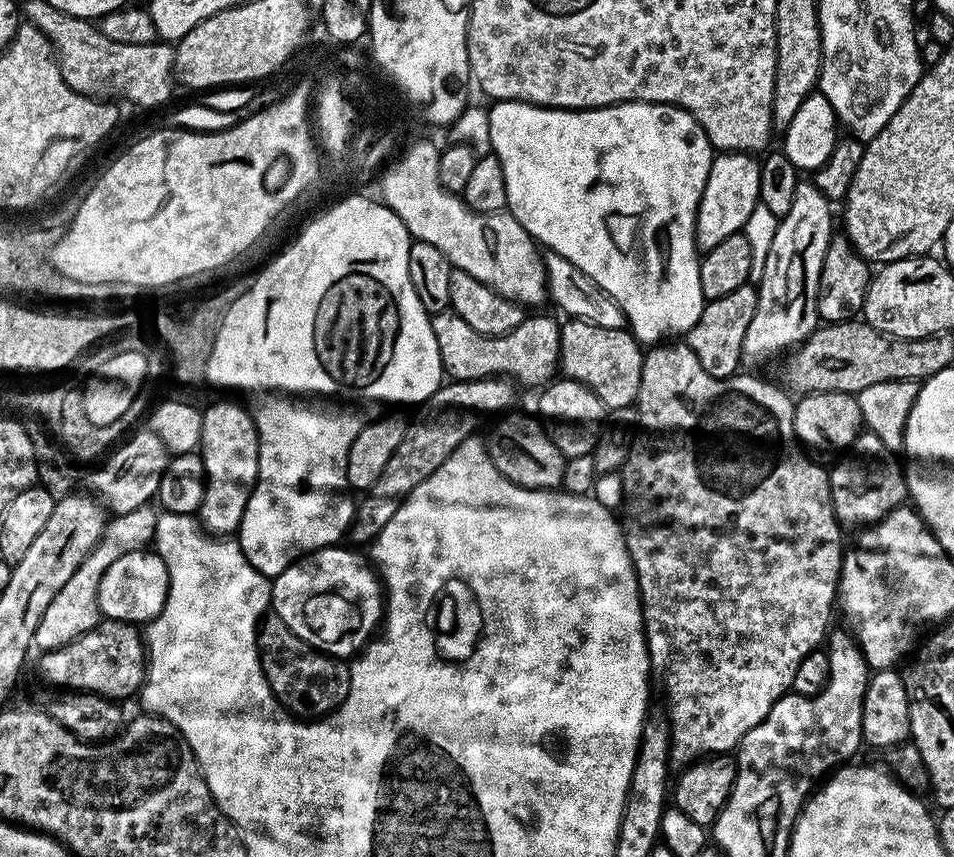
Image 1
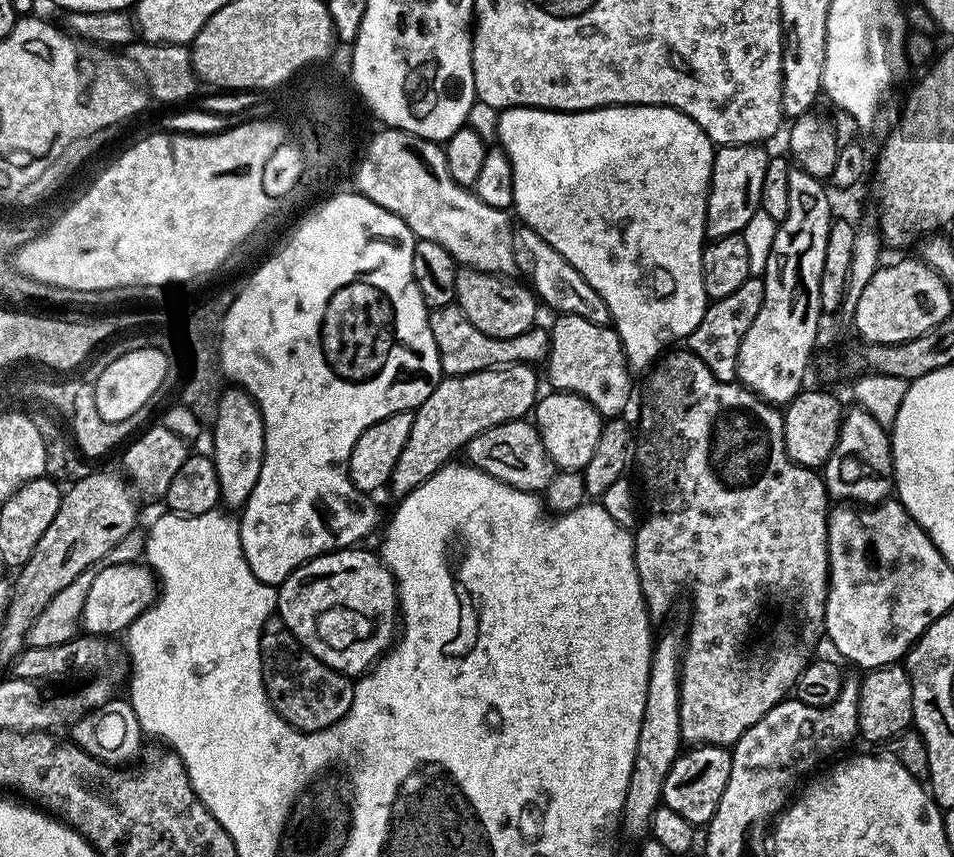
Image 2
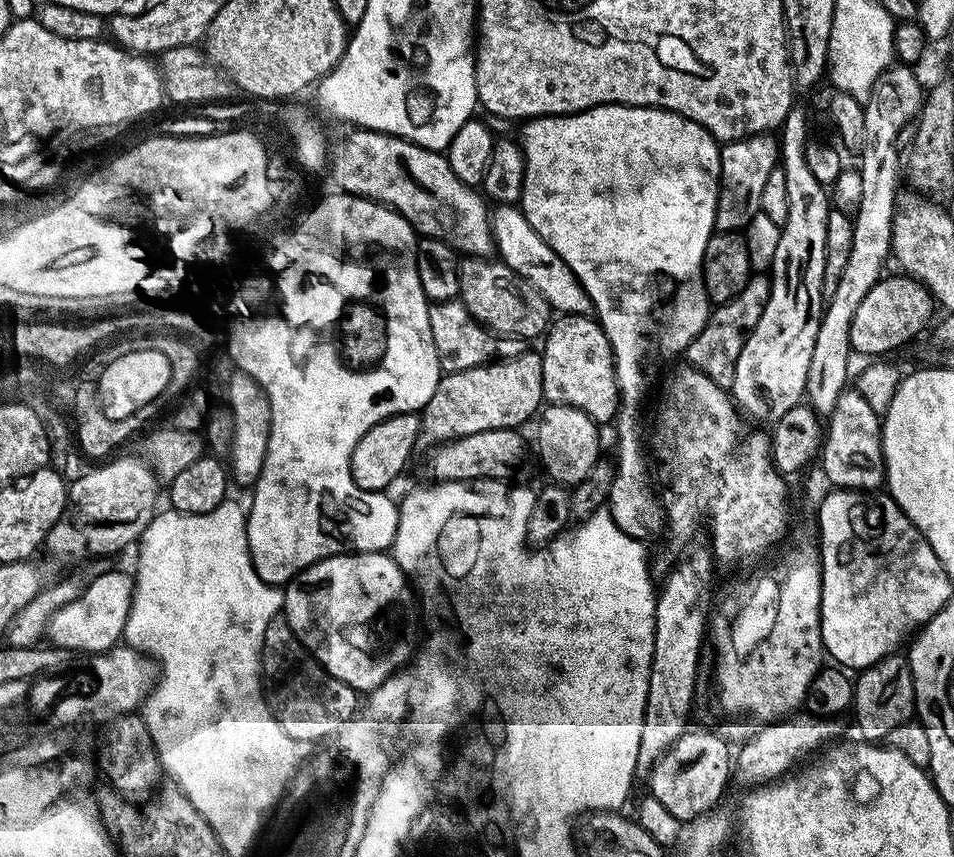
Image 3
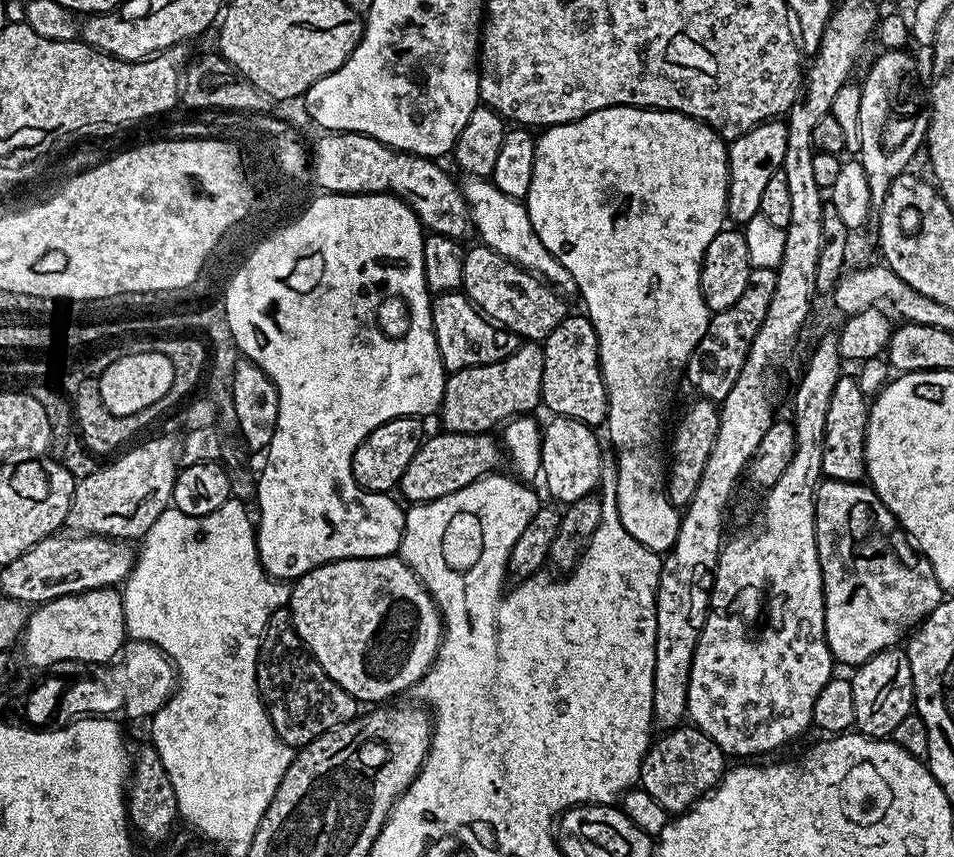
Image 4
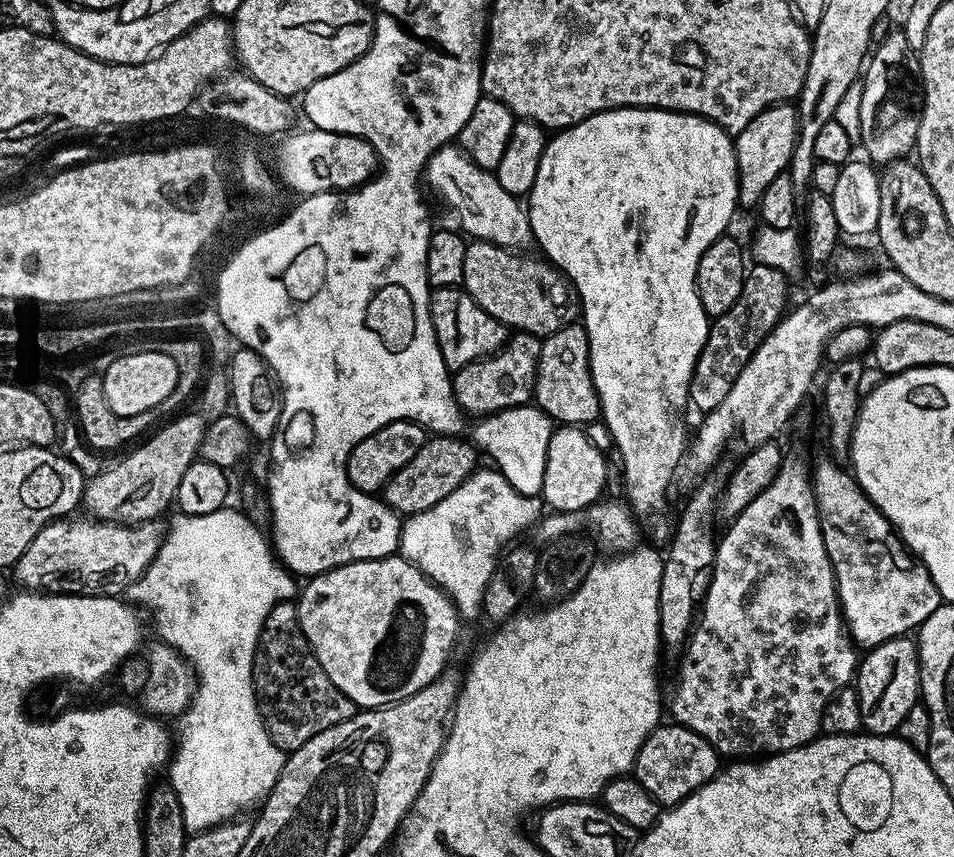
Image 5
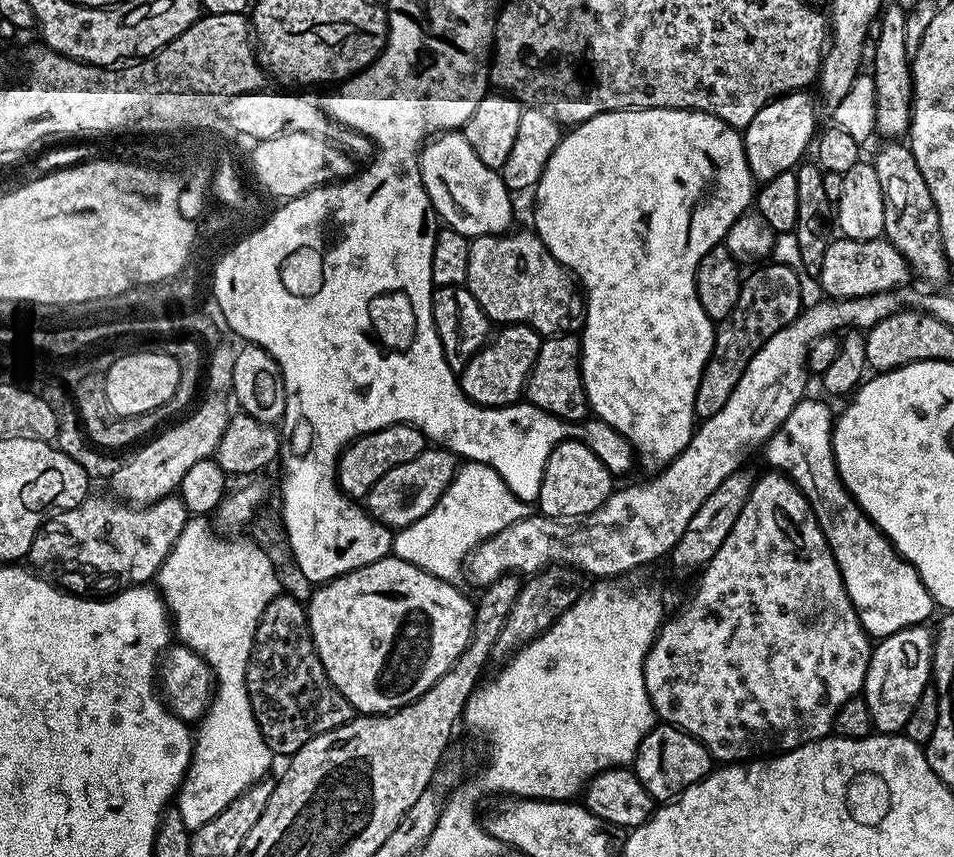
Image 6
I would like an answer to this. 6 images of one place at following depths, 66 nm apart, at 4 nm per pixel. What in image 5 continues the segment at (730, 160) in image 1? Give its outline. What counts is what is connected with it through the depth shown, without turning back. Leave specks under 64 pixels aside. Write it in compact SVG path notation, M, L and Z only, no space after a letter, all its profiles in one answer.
M787 103L775 104L773 108L762 110L762 114L758 114L758 118L754 118L750 126L746 126L746 130L735 133L734 192L738 197L739 207L741 204L744 208L755 209L759 205L763 192L766 191L766 186L770 186L770 182L774 182L774 178L778 178L778 174L787 169L790 158L794 154L799 129L800 118L797 109L791 103Z

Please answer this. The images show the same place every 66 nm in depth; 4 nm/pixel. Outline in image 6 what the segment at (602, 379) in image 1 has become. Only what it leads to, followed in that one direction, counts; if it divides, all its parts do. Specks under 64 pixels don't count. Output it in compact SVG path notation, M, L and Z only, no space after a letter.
M557 334L545 339L540 353L528 374L526 400L565 422L580 420L589 415L588 395L584 392L584 376L580 373L580 340L572 334Z

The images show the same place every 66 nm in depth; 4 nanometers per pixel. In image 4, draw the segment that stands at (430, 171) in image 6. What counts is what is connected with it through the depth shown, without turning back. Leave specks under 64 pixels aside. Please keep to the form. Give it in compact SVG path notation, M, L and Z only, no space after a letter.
M464 176L462 180L464 201L468 204L468 215L472 217L472 228L480 235L479 243L483 247L502 254L510 262L514 262L526 272L531 272L547 282L561 293L576 292L574 278L570 278L570 270L542 246L542 238L534 234L534 226L530 222L527 207L521 201L502 194L492 185L491 179L483 176Z

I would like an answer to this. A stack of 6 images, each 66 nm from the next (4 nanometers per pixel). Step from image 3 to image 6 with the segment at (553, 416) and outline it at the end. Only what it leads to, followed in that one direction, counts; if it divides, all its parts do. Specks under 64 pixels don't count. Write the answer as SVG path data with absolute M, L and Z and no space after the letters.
M565 438L552 449L550 458L544 467L544 481L540 487L539 507L543 515L549 518L564 518L560 516L575 516L580 518L585 513L592 512L604 503L609 493L613 491L613 473L599 460L595 451L587 443L579 439Z

